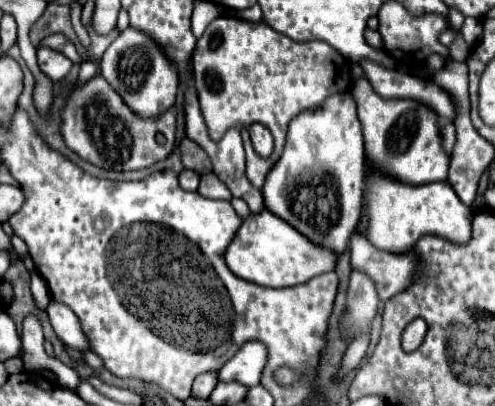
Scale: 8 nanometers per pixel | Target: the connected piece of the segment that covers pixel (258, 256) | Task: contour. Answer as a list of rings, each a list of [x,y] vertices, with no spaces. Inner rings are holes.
[[[267,209],[257,215],[249,215],[225,251],[227,267],[239,275],[239,279],[257,283],[261,287],[289,287],[305,283],[315,275],[333,271],[335,259],[337,255],[333,251],[311,243]]]

